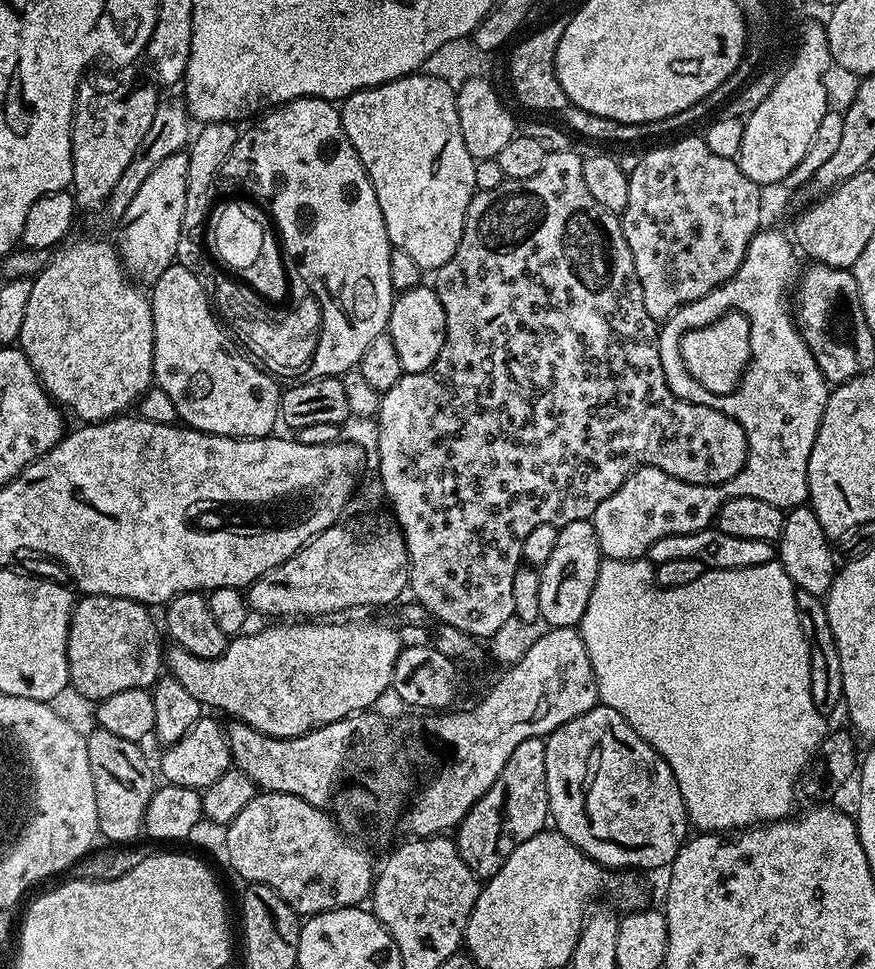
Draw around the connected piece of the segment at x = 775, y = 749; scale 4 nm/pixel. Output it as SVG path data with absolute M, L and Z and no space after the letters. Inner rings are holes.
M604 558L600 561L594 590L590 590L590 602L586 602L586 610L578 625L586 654L590 658L590 666L594 670L599 703L610 710L618 710L618 714L622 714L622 718L630 722L633 730L667 762L678 782L678 790L682 790L688 823L697 833L735 834L746 828L791 817L794 812L792 807L796 804L796 796L798 797L798 781L805 775L818 746L825 738L825 713L816 709L814 698L810 694L810 650L802 634L802 626L798 626L797 591L796 585L779 562L734 570L714 568L705 570L696 581L689 582L686 586L662 588L656 583L654 565L647 558Z

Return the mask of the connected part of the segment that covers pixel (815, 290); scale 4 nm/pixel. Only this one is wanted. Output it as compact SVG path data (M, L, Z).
M815 262L809 263L807 266L809 268L805 272L803 269L799 273L798 283L794 288L796 329L806 342L806 346L810 346L810 354L814 354L814 358L818 362L818 370L822 370L822 374L834 372L839 363L850 362L856 351L851 342L838 344L832 334L832 314L836 304L842 301L848 304L851 303L851 297L848 296L845 281L845 275L848 270Z

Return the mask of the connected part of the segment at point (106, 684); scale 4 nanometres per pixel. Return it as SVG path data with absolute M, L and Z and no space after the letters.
M81 595L73 603L68 631L68 678L80 696L99 702L122 690L151 689L161 679L166 656L145 605L113 596Z

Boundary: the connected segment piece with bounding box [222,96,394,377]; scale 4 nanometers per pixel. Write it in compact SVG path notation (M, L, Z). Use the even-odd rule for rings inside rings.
M300 96L288 104L273 107L256 122L253 128L240 132L238 142L234 142L234 150L230 150L224 163L223 175L237 180L249 192L247 195L266 209L289 265L306 262L298 258L304 246L334 246L338 292L342 292L338 298L346 306L346 318L342 318L344 358L332 358L330 348L330 358L320 358L320 362L314 364L310 372L313 377L343 377L344 373L353 371L359 365L362 354L366 354L366 346L370 346L374 338L385 335L394 299L394 289L390 282L390 254L393 246L388 241L386 222L382 218L374 186L354 146L350 146L350 138L346 138L340 109L333 101Z

